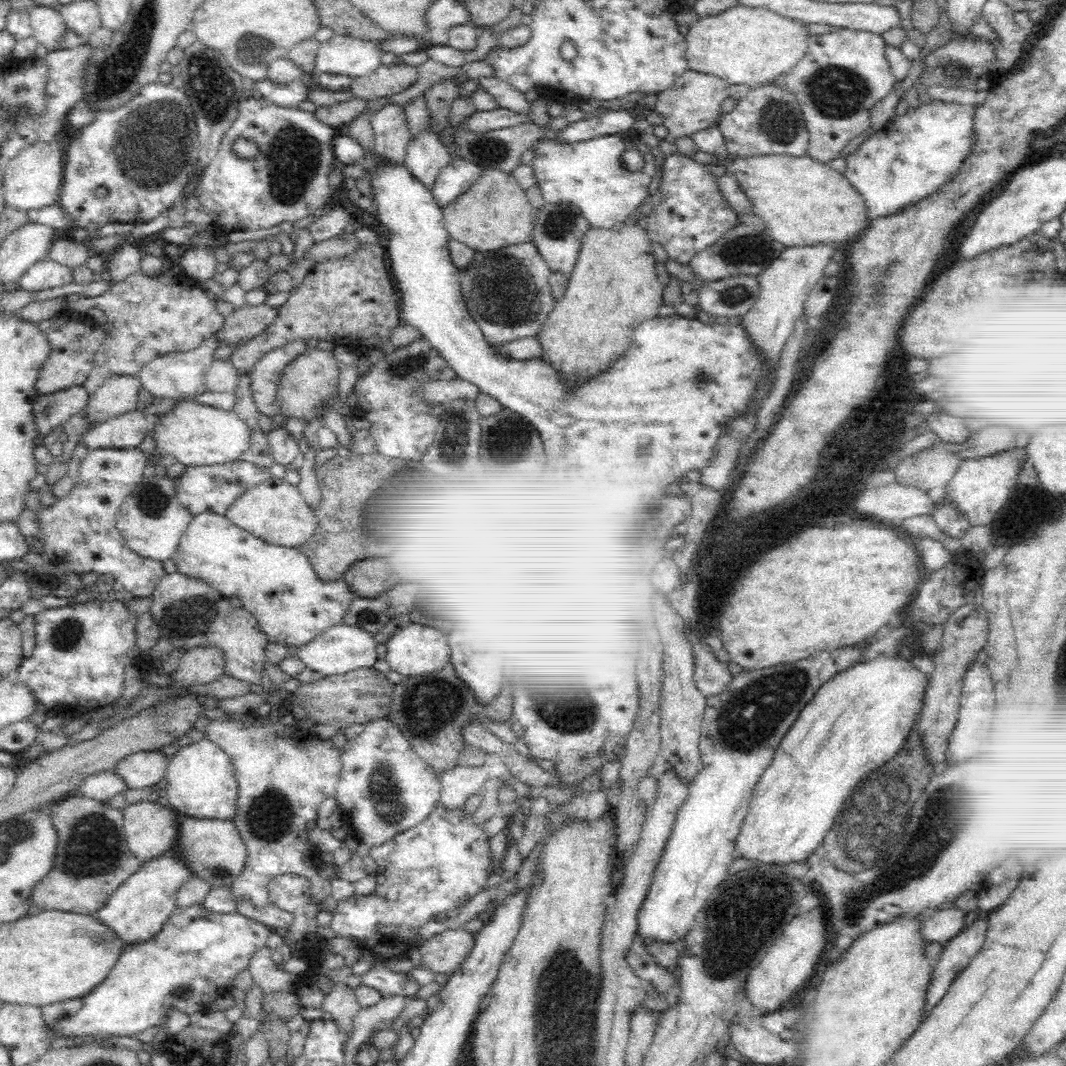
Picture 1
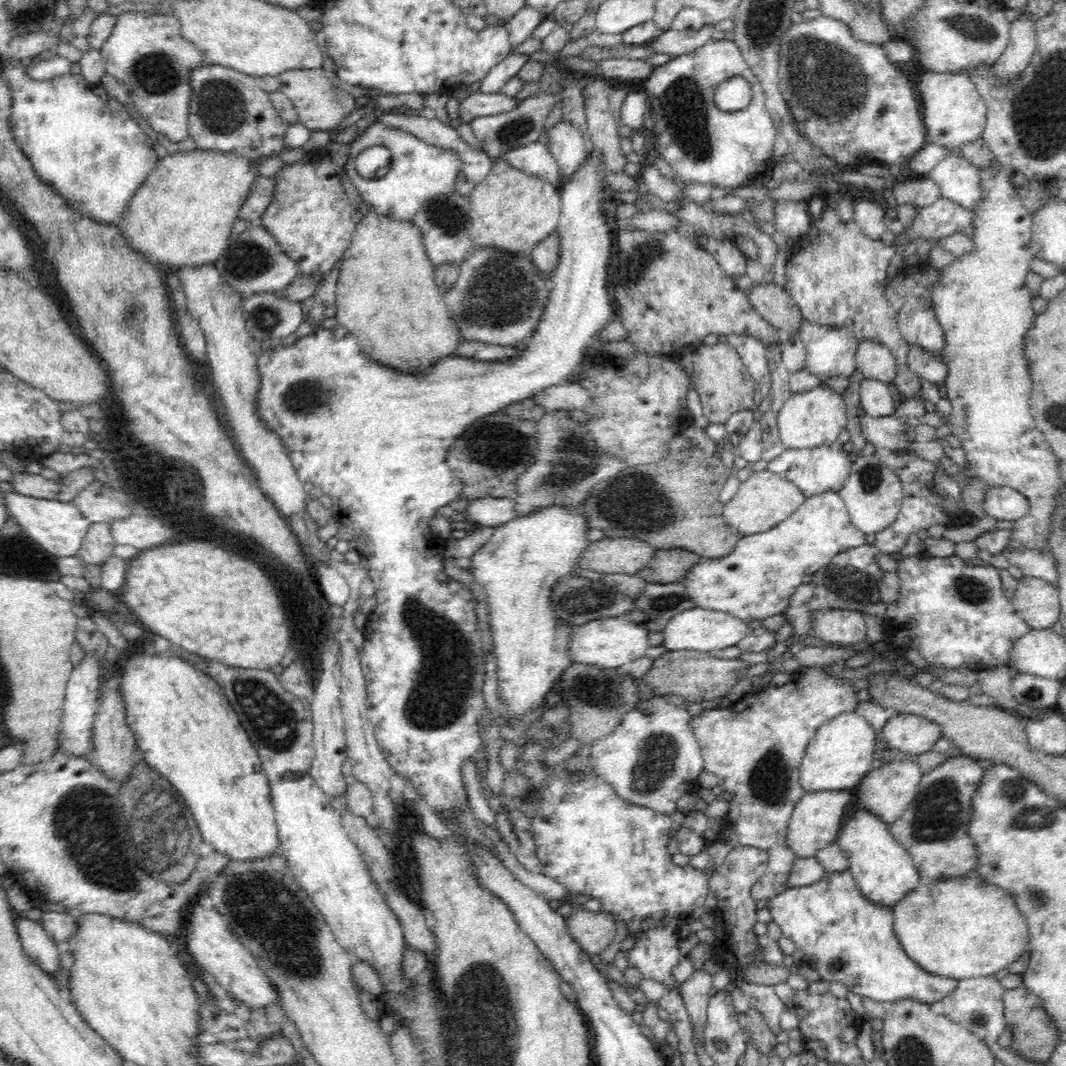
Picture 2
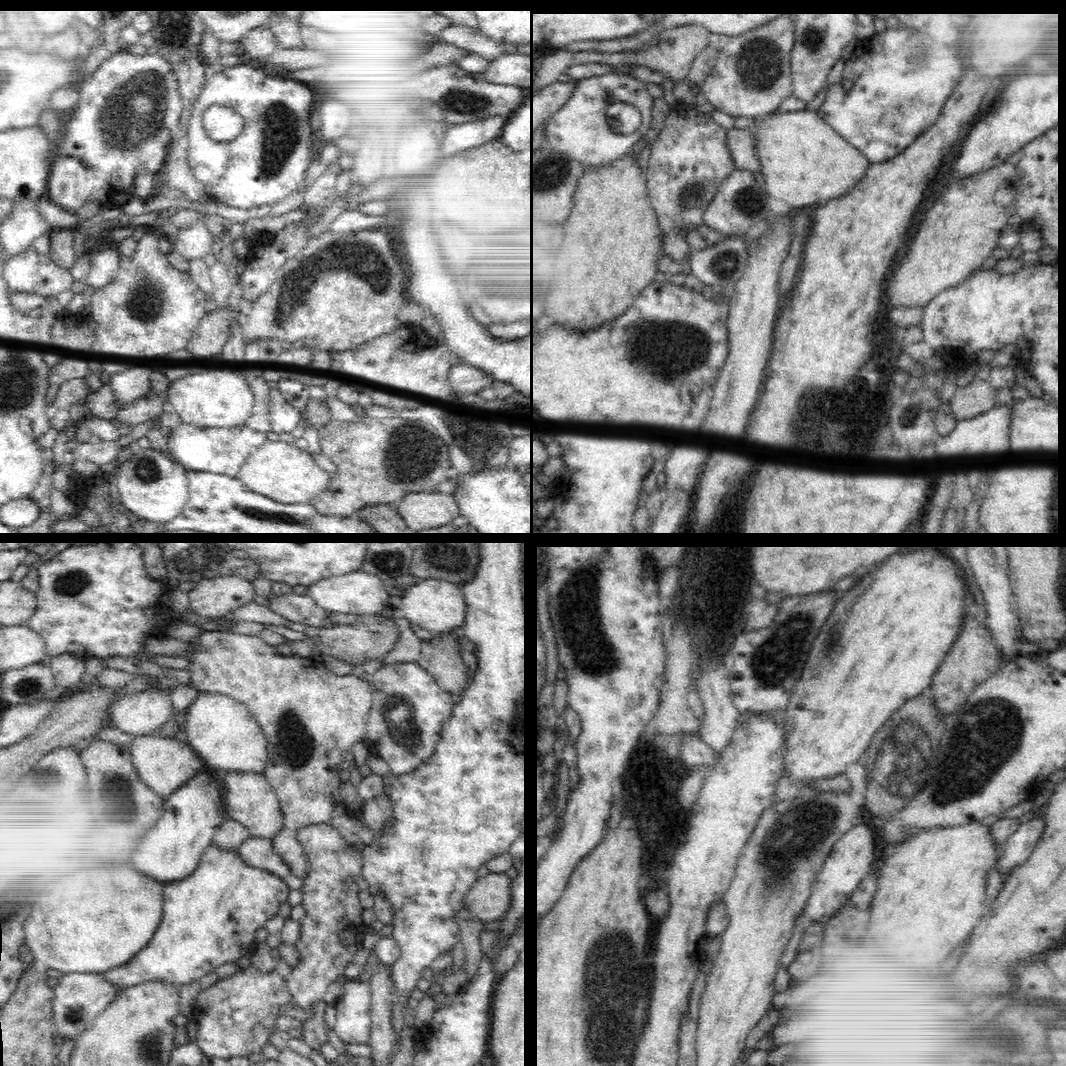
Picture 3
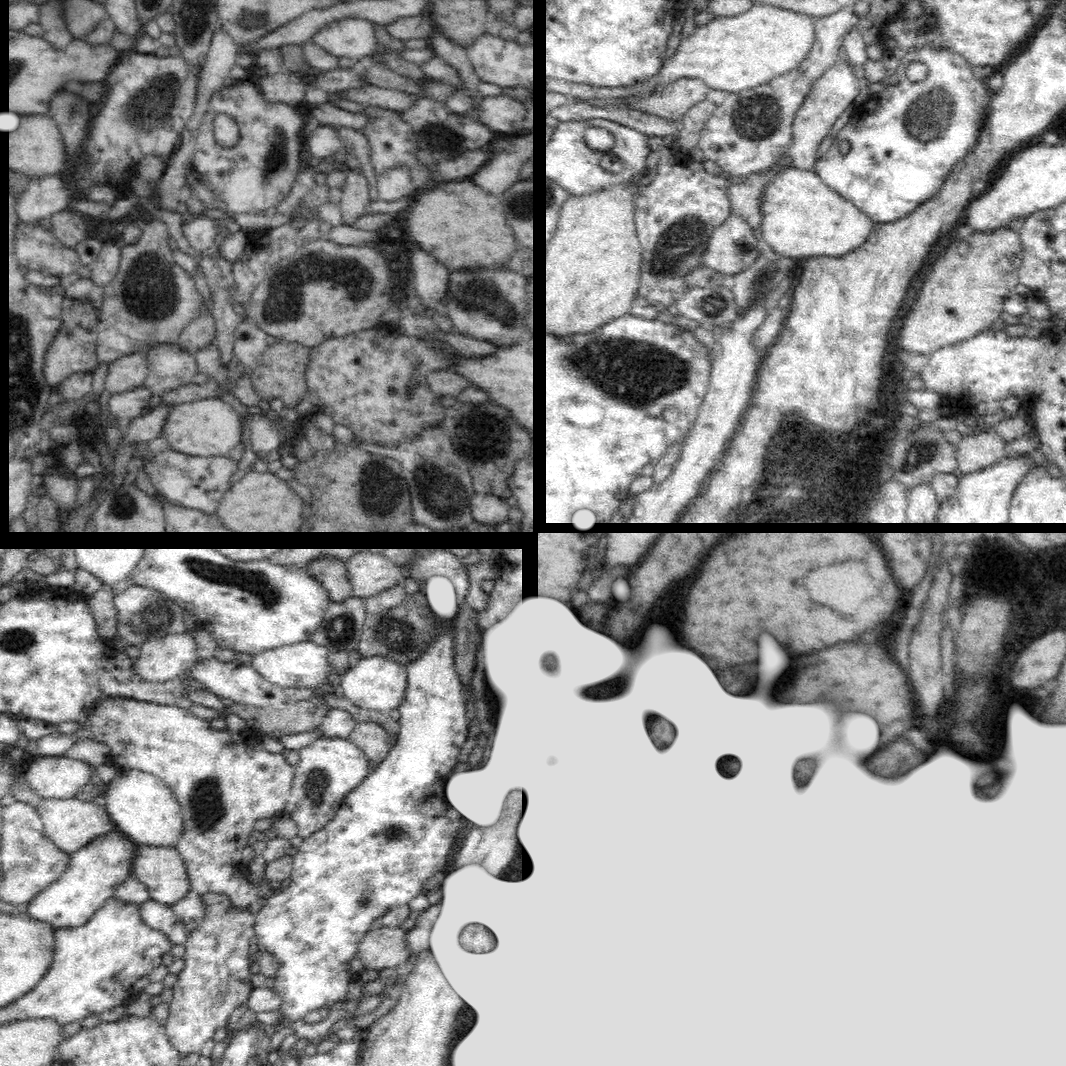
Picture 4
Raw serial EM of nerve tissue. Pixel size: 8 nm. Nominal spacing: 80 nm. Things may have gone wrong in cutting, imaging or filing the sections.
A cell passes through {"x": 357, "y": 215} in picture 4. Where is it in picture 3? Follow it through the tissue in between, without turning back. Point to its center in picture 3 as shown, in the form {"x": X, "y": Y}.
{"x": 368, "y": 163}

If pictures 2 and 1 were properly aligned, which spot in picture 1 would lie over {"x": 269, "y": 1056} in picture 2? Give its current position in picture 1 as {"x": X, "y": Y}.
{"x": 759, "y": 1047}

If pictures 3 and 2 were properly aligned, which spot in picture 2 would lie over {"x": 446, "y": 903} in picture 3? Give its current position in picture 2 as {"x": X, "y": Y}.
{"x": 626, "y": 928}

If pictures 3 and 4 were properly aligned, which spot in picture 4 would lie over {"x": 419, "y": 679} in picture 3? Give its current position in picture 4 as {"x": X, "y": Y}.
{"x": 343, "y": 755}

